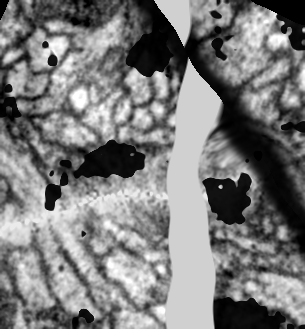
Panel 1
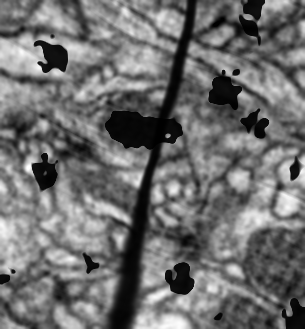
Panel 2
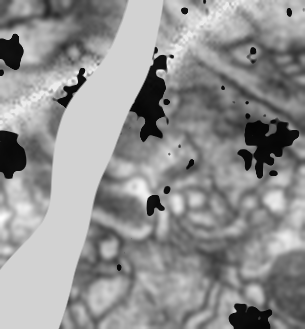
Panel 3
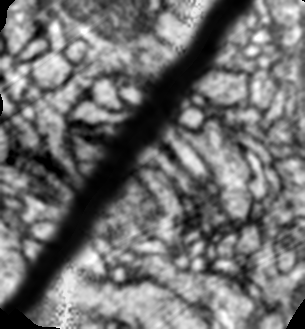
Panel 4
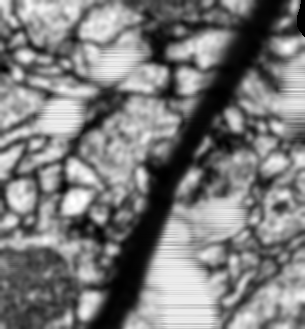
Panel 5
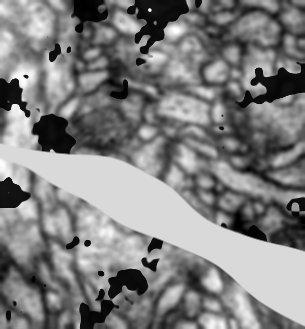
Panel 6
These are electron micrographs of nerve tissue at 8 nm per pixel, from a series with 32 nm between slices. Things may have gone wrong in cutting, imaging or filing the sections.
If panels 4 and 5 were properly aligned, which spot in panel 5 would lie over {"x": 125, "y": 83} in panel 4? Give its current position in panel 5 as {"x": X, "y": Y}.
{"x": 88, "y": 220}

